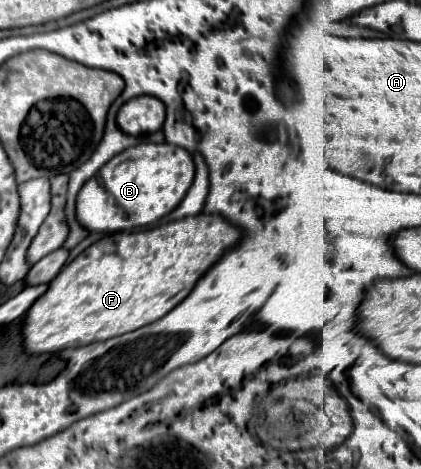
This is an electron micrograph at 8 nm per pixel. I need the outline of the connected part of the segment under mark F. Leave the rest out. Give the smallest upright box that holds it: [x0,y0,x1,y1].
[23,213,241,355]

